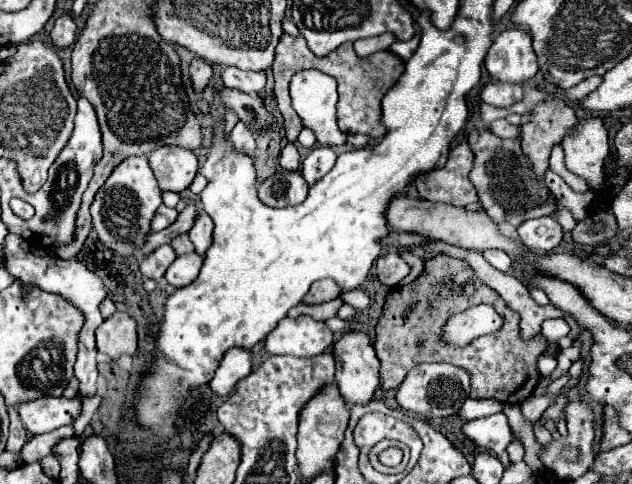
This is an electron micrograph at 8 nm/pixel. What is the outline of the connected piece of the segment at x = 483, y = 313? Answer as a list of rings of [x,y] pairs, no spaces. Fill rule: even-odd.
[[[477,304],[467,308],[465,312],[453,314],[443,326],[441,340],[453,346],[467,346],[471,340],[493,334],[503,326],[503,318],[495,312],[493,306]]]

